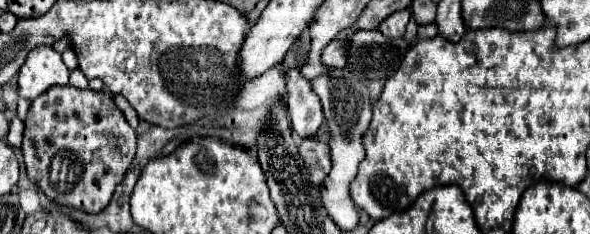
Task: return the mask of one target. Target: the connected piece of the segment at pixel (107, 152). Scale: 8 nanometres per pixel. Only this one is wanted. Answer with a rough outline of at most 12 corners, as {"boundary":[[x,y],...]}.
{"boundary":[[55,86],[25,118],[27,176],[101,212],[135,156],[111,92]]}

